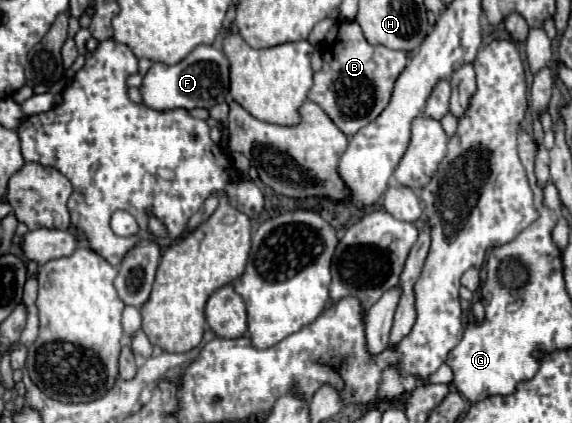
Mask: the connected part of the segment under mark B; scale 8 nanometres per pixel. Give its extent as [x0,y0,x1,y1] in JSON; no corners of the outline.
[314,19,408,135]

